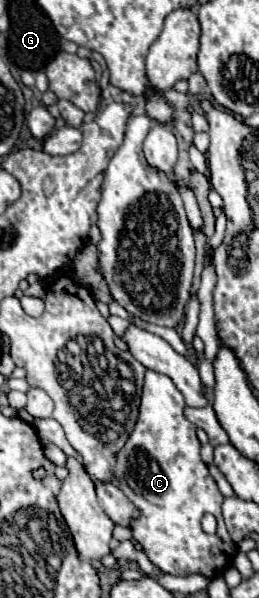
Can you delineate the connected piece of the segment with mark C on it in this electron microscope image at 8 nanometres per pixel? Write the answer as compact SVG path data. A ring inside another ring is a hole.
M146 371L140 415L126 445L118 451L114 475L124 495L140 511L140 515L132 519L130 529L148 559L170 575L204 575L214 579L232 565L236 543L230 539L220 511L224 497L200 459L196 425L186 419L184 407L184 397L170 377ZM204 513L212 513L218 519L218 533L208 535L202 531L200 519Z

